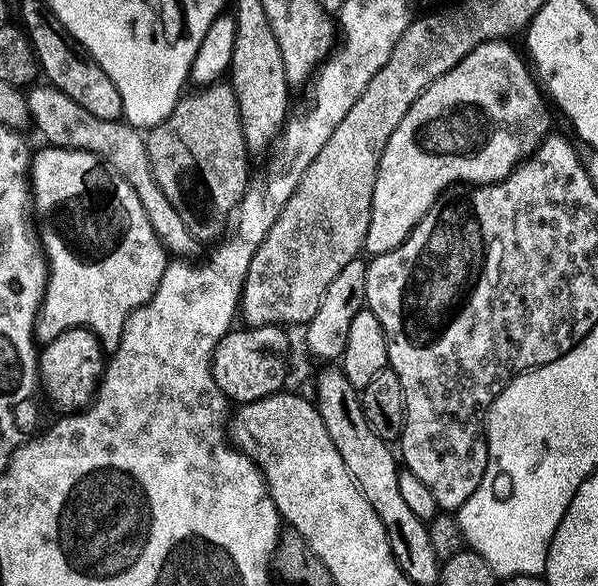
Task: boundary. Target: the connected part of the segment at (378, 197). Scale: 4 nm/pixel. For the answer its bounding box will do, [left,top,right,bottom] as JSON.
[363,39,552,256]

